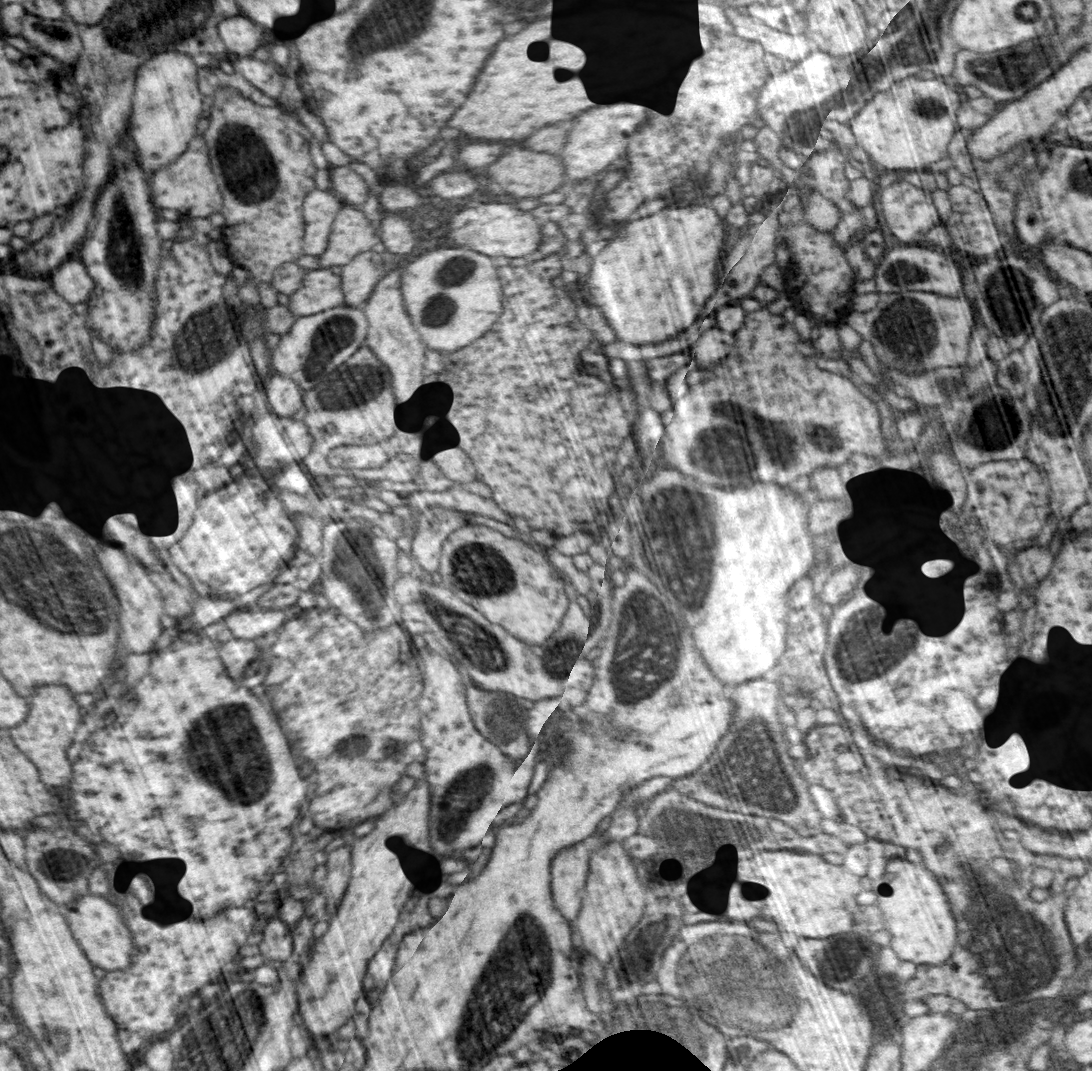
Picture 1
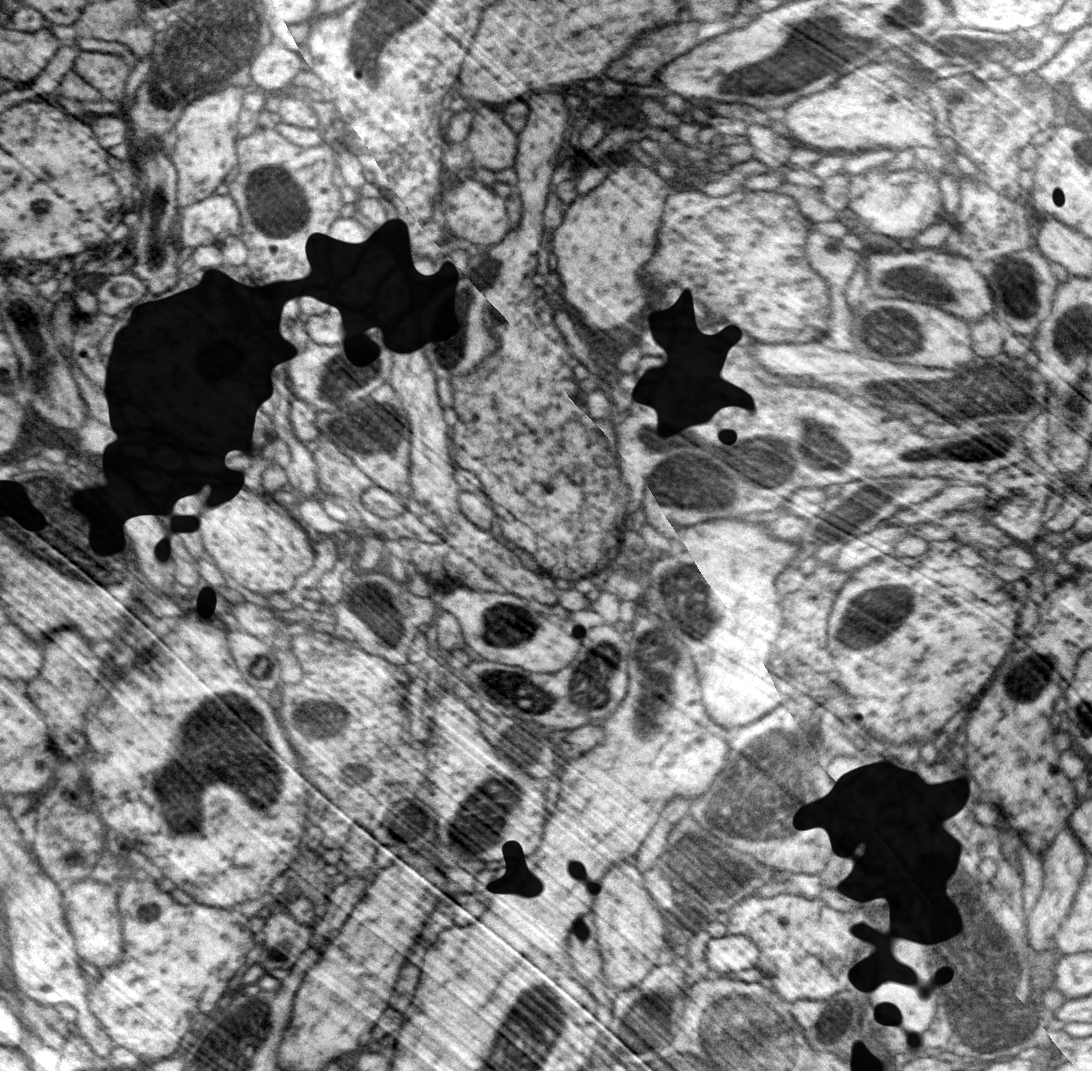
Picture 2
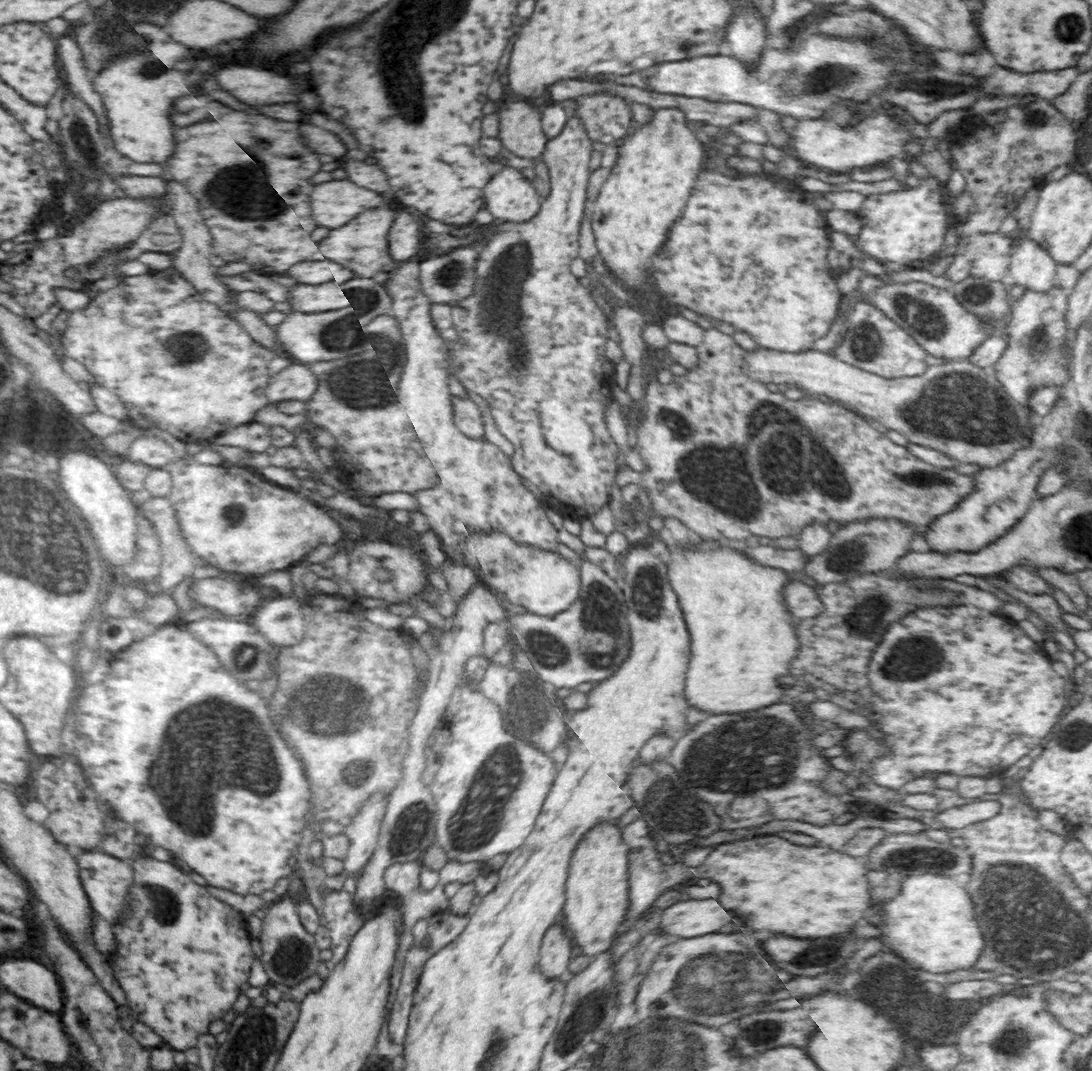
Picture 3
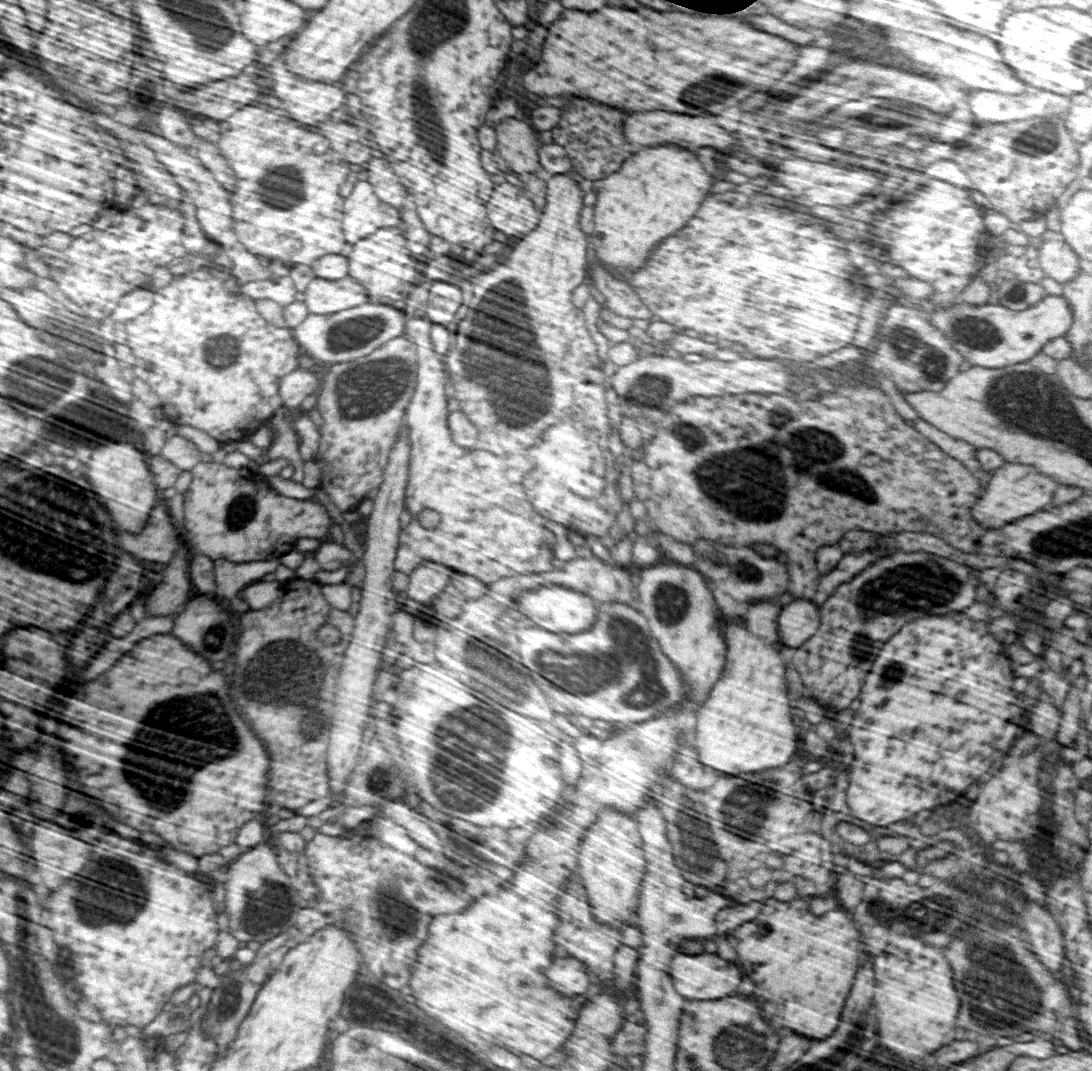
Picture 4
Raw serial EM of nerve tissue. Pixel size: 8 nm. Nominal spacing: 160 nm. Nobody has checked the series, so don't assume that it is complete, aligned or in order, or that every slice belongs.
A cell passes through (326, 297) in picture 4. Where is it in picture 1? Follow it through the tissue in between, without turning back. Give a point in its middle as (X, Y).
(320, 292)

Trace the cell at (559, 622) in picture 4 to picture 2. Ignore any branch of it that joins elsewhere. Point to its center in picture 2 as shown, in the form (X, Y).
(505, 630)

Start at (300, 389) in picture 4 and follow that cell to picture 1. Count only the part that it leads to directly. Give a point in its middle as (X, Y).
(284, 398)

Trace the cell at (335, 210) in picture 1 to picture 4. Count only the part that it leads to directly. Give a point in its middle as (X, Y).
(364, 216)

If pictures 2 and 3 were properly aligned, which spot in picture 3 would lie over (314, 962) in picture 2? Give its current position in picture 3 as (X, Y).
(318, 981)

